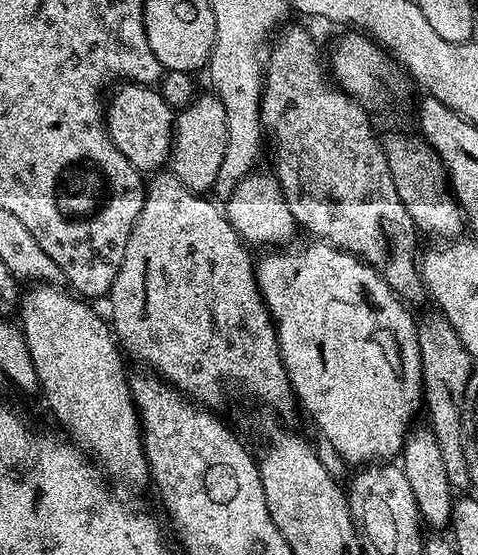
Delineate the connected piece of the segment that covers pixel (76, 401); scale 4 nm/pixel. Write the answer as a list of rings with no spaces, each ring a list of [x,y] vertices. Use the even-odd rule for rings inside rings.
[[[35,285],[22,296],[21,326],[27,338],[33,366],[37,368],[38,390],[43,391],[55,419],[62,430],[90,458],[108,480],[139,487],[149,479],[147,458],[143,452],[143,432],[139,430],[139,409],[131,396],[129,371],[123,368],[124,352],[121,350],[111,324],[94,311],[90,302],[76,297],[70,290],[53,285]]]

